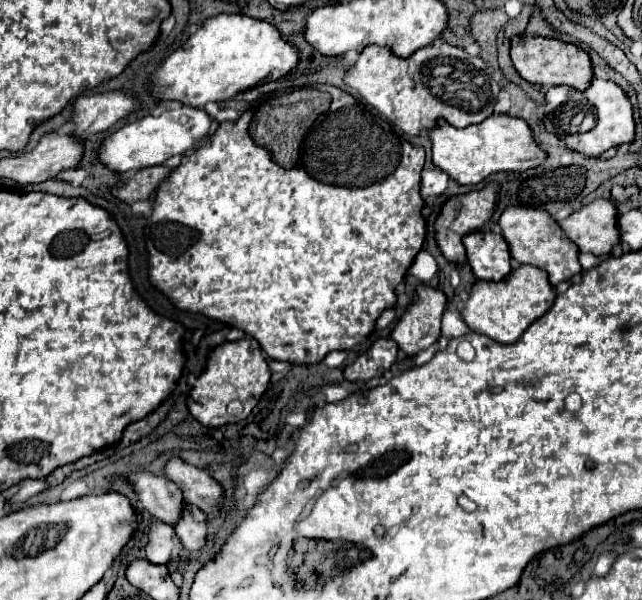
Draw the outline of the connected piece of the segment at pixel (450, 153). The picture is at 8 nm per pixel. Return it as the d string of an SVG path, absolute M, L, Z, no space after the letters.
M490 115L486 121L464 129L456 129L440 119L430 139L434 165L460 185L478 185L494 173L524 173L548 159L546 151L534 141L530 125L512 115Z

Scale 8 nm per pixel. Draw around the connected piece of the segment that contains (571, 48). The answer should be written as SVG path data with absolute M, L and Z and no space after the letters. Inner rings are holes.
M528 35L514 37L510 57L512 57L512 63L514 63L516 71L520 73L520 77L530 83L536 83L536 85L544 85L544 87L568 85L578 91L584 91L590 87L590 81L594 79L590 55L584 49L580 49L578 45L564 43L560 39L528 37Z

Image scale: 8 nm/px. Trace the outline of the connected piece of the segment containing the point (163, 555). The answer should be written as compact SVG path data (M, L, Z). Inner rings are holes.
M152 521L150 541L146 545L146 559L156 565L168 565L172 559L174 549L180 545L178 535L172 525L162 521Z

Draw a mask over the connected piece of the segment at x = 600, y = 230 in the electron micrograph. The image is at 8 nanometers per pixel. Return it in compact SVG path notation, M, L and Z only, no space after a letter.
M596 199L560 223L562 231L580 251L590 251L596 257L608 255L620 243L618 209L610 199Z

